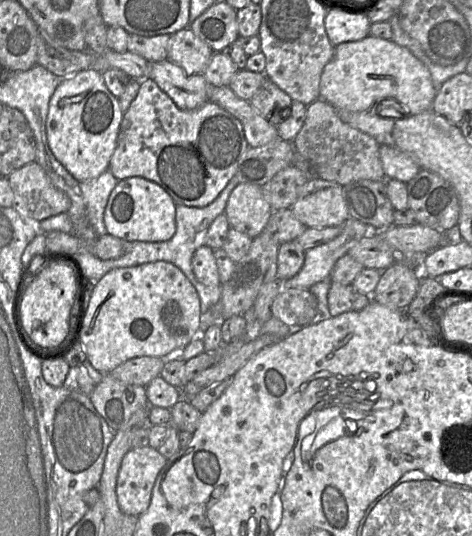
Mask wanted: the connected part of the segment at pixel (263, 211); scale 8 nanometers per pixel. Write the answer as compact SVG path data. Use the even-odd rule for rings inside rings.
M239 183L231 192L224 213L232 228L254 239L265 229L273 209L260 186Z

